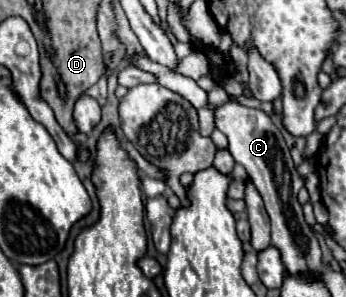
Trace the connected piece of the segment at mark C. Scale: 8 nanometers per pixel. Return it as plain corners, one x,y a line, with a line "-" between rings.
228,101
220,109
216,109
216,127
228,137
228,151
232,153
234,161
248,171
248,177
264,199
266,211
272,221
272,245
278,247
278,251
282,253
286,271
320,275
322,253
318,247
318,239
312,227
304,221
302,205
296,199
298,191
304,187
304,177
298,175
282,133
264,111
248,109
234,101

